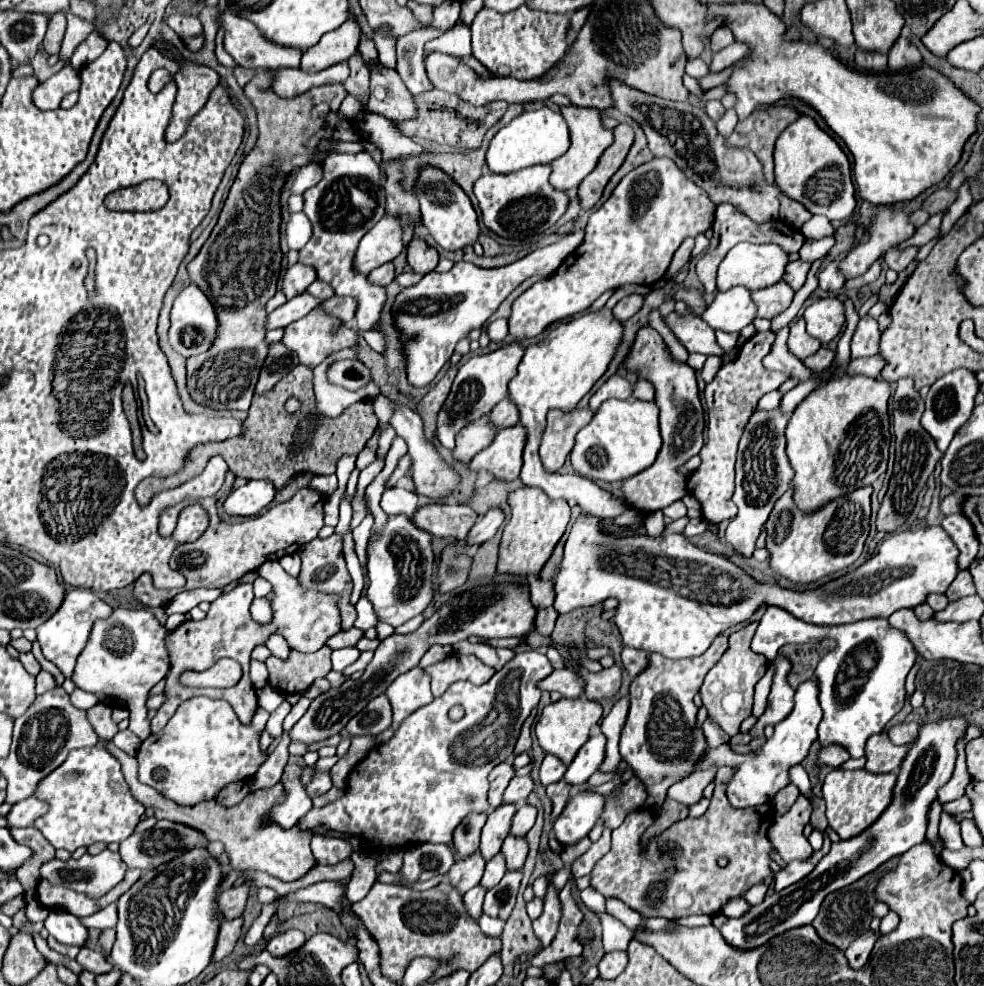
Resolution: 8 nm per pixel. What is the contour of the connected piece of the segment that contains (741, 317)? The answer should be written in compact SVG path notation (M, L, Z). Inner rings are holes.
M734 286L726 292L718 292L714 302L706 308L702 320L714 330L740 332L756 318L756 304L752 292L744 286Z

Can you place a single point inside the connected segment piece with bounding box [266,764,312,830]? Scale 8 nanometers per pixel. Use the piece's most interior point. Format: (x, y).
(286, 813)

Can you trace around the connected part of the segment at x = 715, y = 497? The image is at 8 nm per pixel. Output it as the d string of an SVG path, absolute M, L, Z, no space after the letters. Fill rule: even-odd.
M758 332L750 340L744 342L744 346L738 352L738 358L724 364L718 370L718 376L706 386L706 406L708 406L708 442L700 450L702 464L700 468L690 476L688 480L688 492L692 492L700 504L702 504L702 516L710 524L720 524L724 520L732 520L738 514L738 508L732 502L734 494L734 462L736 462L736 450L740 442L740 432L744 432L744 424L748 422L748 416L756 410L758 400L770 392L778 390L780 384L784 384L790 376L786 372L772 372L766 370L762 364L762 358L770 352L774 344L774 332Z

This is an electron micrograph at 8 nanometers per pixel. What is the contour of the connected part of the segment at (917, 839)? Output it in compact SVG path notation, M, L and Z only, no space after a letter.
M946 718L922 724L918 738L912 742L912 748L908 750L904 764L900 766L896 796L888 806L888 812L884 812L884 816L880 816L880 820L876 820L876 824L872 824L868 832L862 832L862 836L832 844L832 850L816 864L816 868L804 880L780 890L778 894L766 894L766 898L760 904L750 906L744 916L726 920L726 924L720 928L722 938L728 940L728 944L736 950L754 950L766 944L770 938L784 934L786 930L806 926L816 918L826 894L856 882L858 878L876 870L886 860L900 856L912 846L920 844L926 838L930 804L932 800L936 800L938 788L946 784L952 776L958 756L956 742L966 736L966 728L968 722L964 718Z

